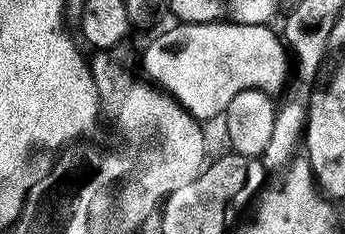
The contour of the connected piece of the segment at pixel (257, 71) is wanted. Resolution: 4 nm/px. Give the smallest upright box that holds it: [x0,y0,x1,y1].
[143,21,291,121]

